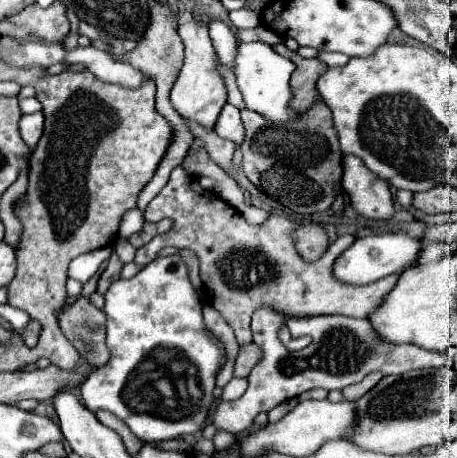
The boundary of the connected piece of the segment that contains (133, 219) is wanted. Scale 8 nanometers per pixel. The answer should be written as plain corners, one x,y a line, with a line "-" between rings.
131,209
127,211
127,215
123,215
123,221
121,221
121,229
119,229
119,235
123,239
129,239
133,233
141,231
145,219
143,219
143,213
139,209

